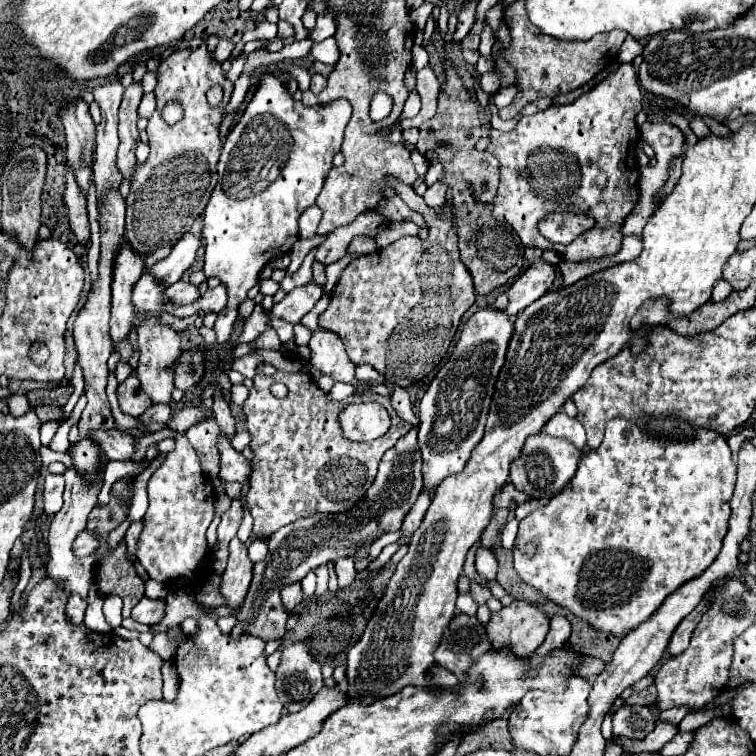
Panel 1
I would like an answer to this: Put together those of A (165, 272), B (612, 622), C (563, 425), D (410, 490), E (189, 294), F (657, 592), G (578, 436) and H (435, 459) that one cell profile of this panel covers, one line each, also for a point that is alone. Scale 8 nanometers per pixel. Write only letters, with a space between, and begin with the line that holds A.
A
B F
C G
D
E
H

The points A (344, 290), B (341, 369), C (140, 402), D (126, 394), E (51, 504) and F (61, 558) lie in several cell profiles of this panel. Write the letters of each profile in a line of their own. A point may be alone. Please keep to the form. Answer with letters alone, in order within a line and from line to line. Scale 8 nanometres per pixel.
A
B
C D
E
F

